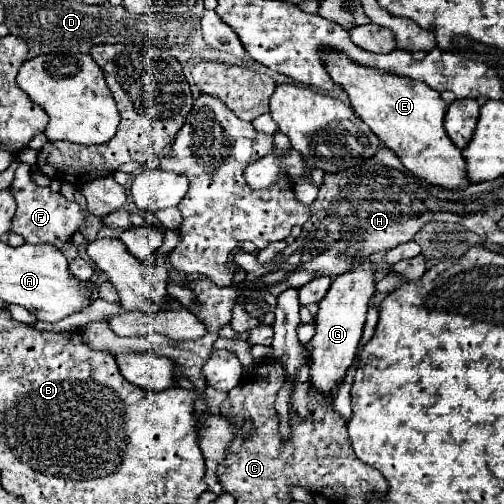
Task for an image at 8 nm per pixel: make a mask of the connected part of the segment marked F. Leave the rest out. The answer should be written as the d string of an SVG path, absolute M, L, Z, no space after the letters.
M22 163L16 173L14 173L14 181L8 189L12 193L12 197L16 199L16 215L12 219L12 233L18 233L20 237L24 237L26 243L38 245L38 243L48 243L54 245L56 249L62 249L70 237L82 227L86 225L86 211L74 203L74 201L66 201L60 193L52 193L50 187L40 187L34 183L30 167L26 163Z

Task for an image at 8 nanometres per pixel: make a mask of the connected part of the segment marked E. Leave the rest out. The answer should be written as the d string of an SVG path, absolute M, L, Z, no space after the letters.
M336 53L326 57L326 69L334 83L344 87L358 117L388 149L392 149L400 157L402 165L408 171L442 189L460 191L472 185L466 175L466 159L462 157L462 151L452 145L444 129L446 103L442 101L438 91L422 85L420 81L402 81L402 77L390 77L390 73L362 69L362 65L354 65L352 61L346 61L346 57L338 57Z

